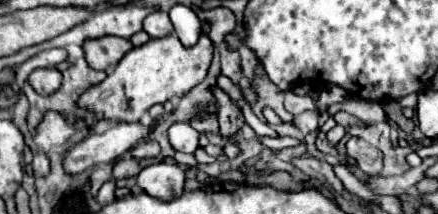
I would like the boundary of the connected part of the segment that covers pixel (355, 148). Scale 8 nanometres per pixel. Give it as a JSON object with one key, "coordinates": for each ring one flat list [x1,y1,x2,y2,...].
{"coordinates":[[351,138,347,144,345,144,345,150,347,154,357,162,357,166,367,174,367,176,379,176,381,174,381,168,383,168,383,154,367,144,365,140,361,138]]}

